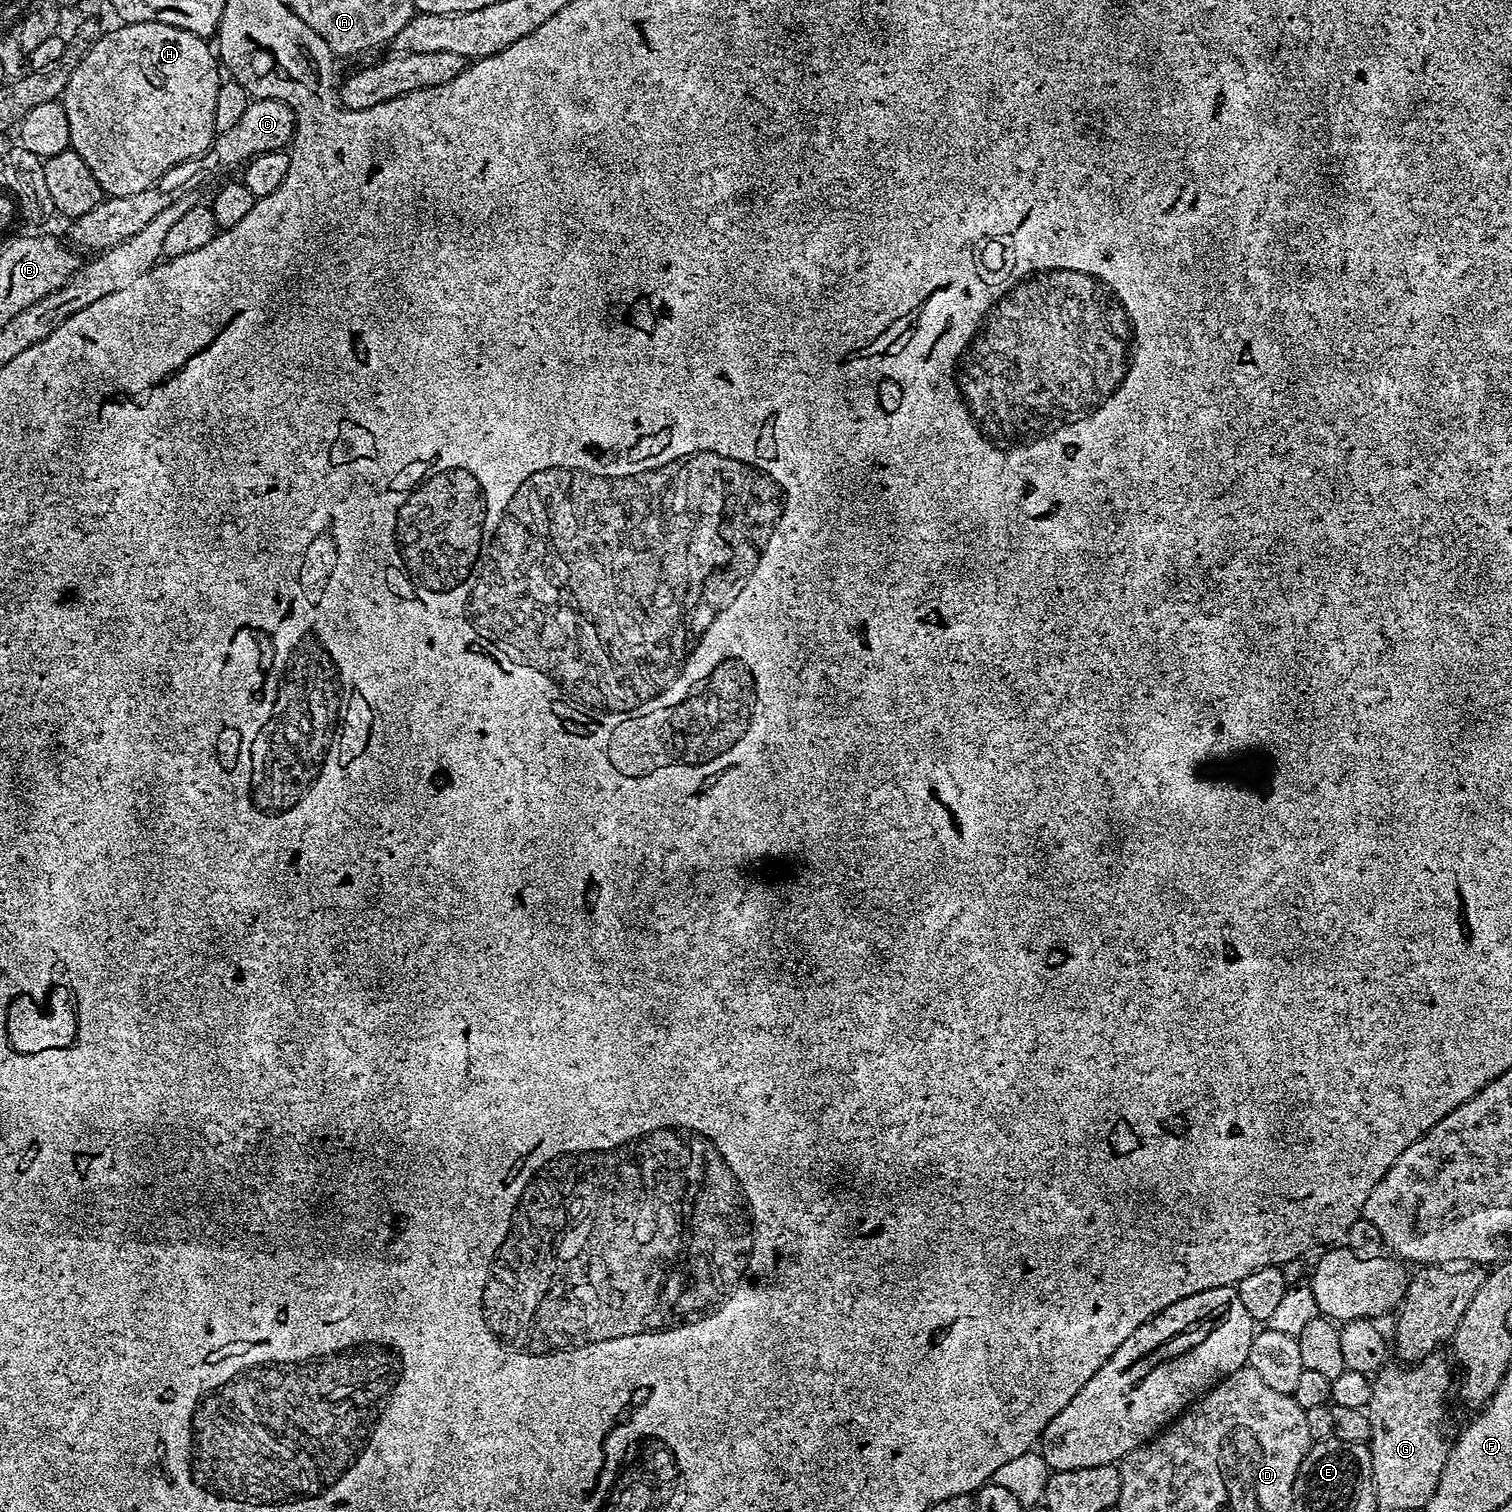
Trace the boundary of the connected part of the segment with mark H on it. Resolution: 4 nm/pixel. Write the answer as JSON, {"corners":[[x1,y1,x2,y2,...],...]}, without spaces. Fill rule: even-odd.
{"corners":[[138,22,137,24,121,23,120,28,113,32,105,31,98,42,78,62,78,70,70,74,70,82,66,86,62,103,66,110,66,118,70,121,70,146,90,166,94,178,98,178,98,186,102,186,105,197,111,196,141,196,145,195,148,187,156,186,163,175,171,167,179,163,187,164,204,156,217,136,214,126,214,105,218,99,218,86,222,79,222,68,218,63,217,53,205,37,190,34,190,30,178,30,178,26,166,26,162,22]]}

